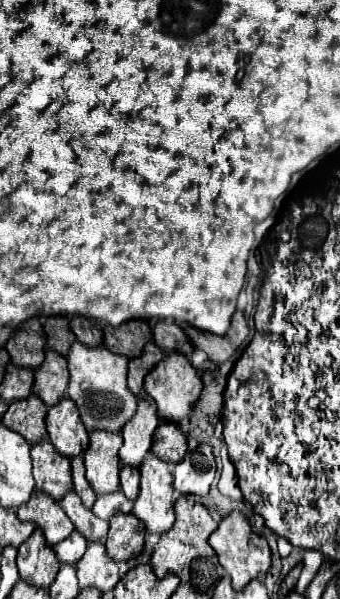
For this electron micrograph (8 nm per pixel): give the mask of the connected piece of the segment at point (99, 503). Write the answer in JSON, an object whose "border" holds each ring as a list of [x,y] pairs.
{"border":[[[122,491],[108,493],[108,495],[98,495],[92,513],[100,519],[110,519],[116,513],[130,513],[132,511],[132,501],[124,497]]]}

